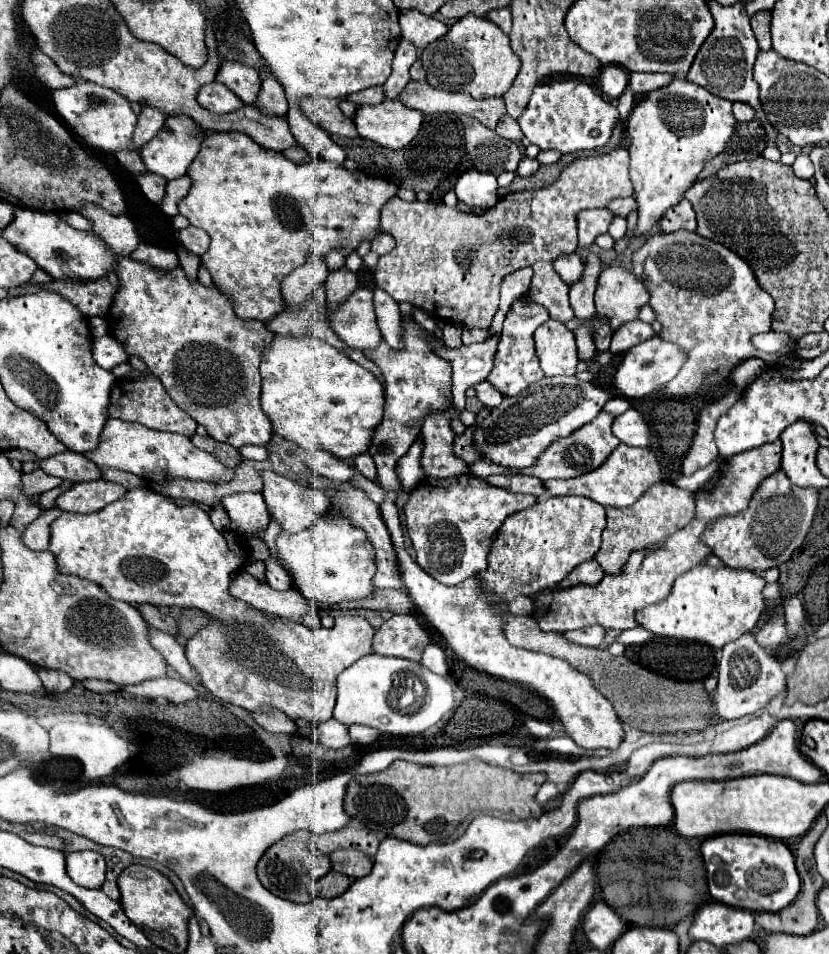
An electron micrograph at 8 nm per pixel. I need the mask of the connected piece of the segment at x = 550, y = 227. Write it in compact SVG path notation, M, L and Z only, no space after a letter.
M617 148L617 150L613 150L611 154L605 154L605 156L579 158L575 162L571 162L569 166L565 166L561 176L553 184L547 186L547 188L511 192L511 194L503 196L493 208L483 210L479 214L475 214L475 212L461 212L459 208L453 208L453 206L447 206L447 204L435 204L435 202L405 202L401 198L393 196L383 206L383 210L381 210L381 232L389 232L395 238L397 246L393 248L391 254L385 254L385 256L379 258L377 268L375 268L375 282L391 298L395 298L395 302L409 302L409 304L413 304L415 308L421 308L423 312L427 312L433 318L445 320L449 324L459 324L459 326L465 326L465 328L489 328L491 320L493 320L493 316L495 316L495 312L499 308L497 288L499 288L503 276L513 272L513 262L515 262L515 268L525 268L525 266L535 266L537 262L553 262L563 252L575 252L577 250L577 244L575 244L577 242L577 214L581 210L585 210L585 208L605 208L611 200L625 198L625 196L631 196L631 194L633 194L633 186L631 186L631 180L629 180L629 152L625 148Z

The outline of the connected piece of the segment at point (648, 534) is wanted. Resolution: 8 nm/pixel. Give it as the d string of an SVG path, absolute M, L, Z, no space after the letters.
M669 482L653 484L633 506L629 508L607 508L607 526L603 530L603 544L595 554L605 574L623 572L631 552L655 548L665 542L671 534L685 528L695 518L695 492L677 488Z

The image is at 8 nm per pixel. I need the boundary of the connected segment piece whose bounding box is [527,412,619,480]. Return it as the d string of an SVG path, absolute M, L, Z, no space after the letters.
M601 412L591 424L587 424L587 428L579 428L579 432L573 432L571 438L559 440L559 444L551 444L551 448L543 452L543 458L539 458L539 464L535 464L535 468L527 468L527 474L537 476L541 480L575 478L599 468L619 444L619 440L611 432L611 424L613 424L613 416Z

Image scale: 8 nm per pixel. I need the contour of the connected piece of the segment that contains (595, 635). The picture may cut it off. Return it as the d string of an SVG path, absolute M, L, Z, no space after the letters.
M595 624L595 626L589 626L589 628L581 628L581 630L571 630L571 632L565 632L563 636L567 636L567 640L575 642L575 644L583 644L583 646L599 646L603 642L603 636L605 636L605 628Z

